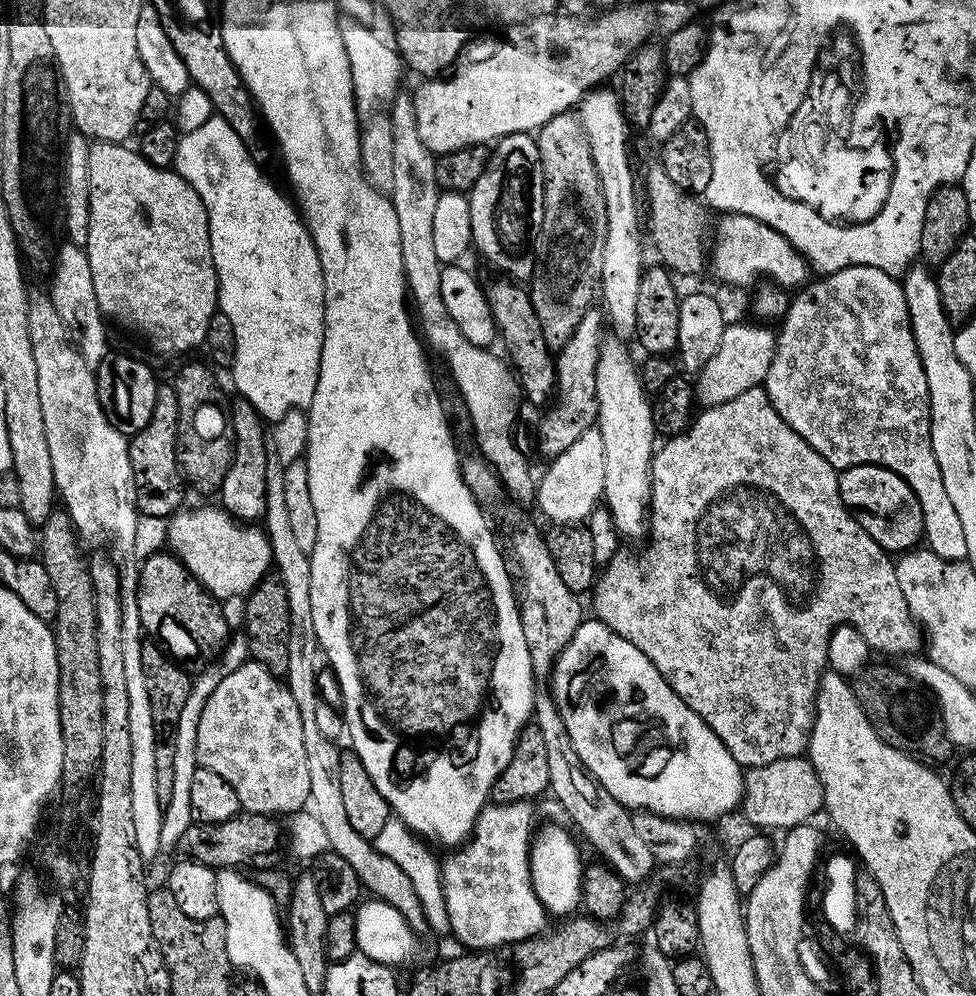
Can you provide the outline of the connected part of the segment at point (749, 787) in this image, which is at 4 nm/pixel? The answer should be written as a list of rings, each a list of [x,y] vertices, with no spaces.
[[[803,755],[782,758],[766,766],[750,768],[744,774],[744,798],[742,813],[756,830],[780,828],[787,830],[809,823],[812,815],[824,806],[824,787],[820,775],[814,770],[811,760]]]

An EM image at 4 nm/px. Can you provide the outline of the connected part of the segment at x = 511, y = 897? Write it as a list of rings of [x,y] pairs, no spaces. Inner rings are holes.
[[[515,800],[509,804],[489,803],[476,819],[472,835],[442,860],[440,884],[444,887],[448,927],[451,935],[456,935],[468,947],[465,949],[500,950],[545,931],[546,913],[538,894],[534,894],[528,870],[530,841],[534,836],[532,807],[527,800]]]

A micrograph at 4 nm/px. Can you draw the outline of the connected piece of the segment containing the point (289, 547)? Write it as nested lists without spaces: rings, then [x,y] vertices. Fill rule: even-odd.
[[[269,459],[266,466],[266,506],[264,507],[264,515],[262,517],[268,533],[268,540],[272,543],[272,556],[275,567],[278,569],[278,575],[281,582],[286,586],[286,598],[290,598],[290,658],[288,659],[288,675],[286,683],[290,694],[294,698],[294,702],[298,702],[298,714],[302,714],[302,742],[306,742],[306,766],[310,766],[310,810],[318,818],[318,822],[322,822],[322,830],[326,830],[326,838],[331,851],[335,852],[341,858],[354,868],[361,885],[365,889],[368,888],[373,897],[377,900],[384,900],[390,906],[398,909],[408,923],[413,928],[420,930],[425,927],[424,911],[418,902],[418,894],[414,894],[414,886],[410,882],[410,878],[406,878],[406,874],[394,862],[390,862],[385,856],[380,855],[375,843],[366,838],[362,838],[362,834],[358,834],[358,830],[354,830],[354,826],[350,826],[350,821],[346,819],[346,810],[342,807],[342,782],[338,779],[338,770],[340,769],[340,753],[341,749],[335,743],[322,734],[322,730],[318,730],[318,706],[322,699],[317,692],[316,676],[318,671],[318,663],[316,664],[316,656],[321,655],[320,643],[314,634],[314,613],[310,610],[310,566],[312,561],[310,556],[303,552],[301,547],[297,545],[297,539],[294,538],[292,527],[289,523],[289,514],[286,510],[285,503],[285,487],[283,486],[284,465],[279,460]]]

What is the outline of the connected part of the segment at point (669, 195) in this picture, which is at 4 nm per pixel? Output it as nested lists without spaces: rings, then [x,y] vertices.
[[[658,162],[644,172],[642,192],[648,195],[648,212],[646,208],[646,232],[652,235],[652,244],[660,255],[659,263],[673,273],[681,272],[684,276],[696,276],[706,268],[706,244],[704,248],[704,231],[709,231],[709,209],[693,193],[684,192],[682,186],[673,182],[666,170]]]

